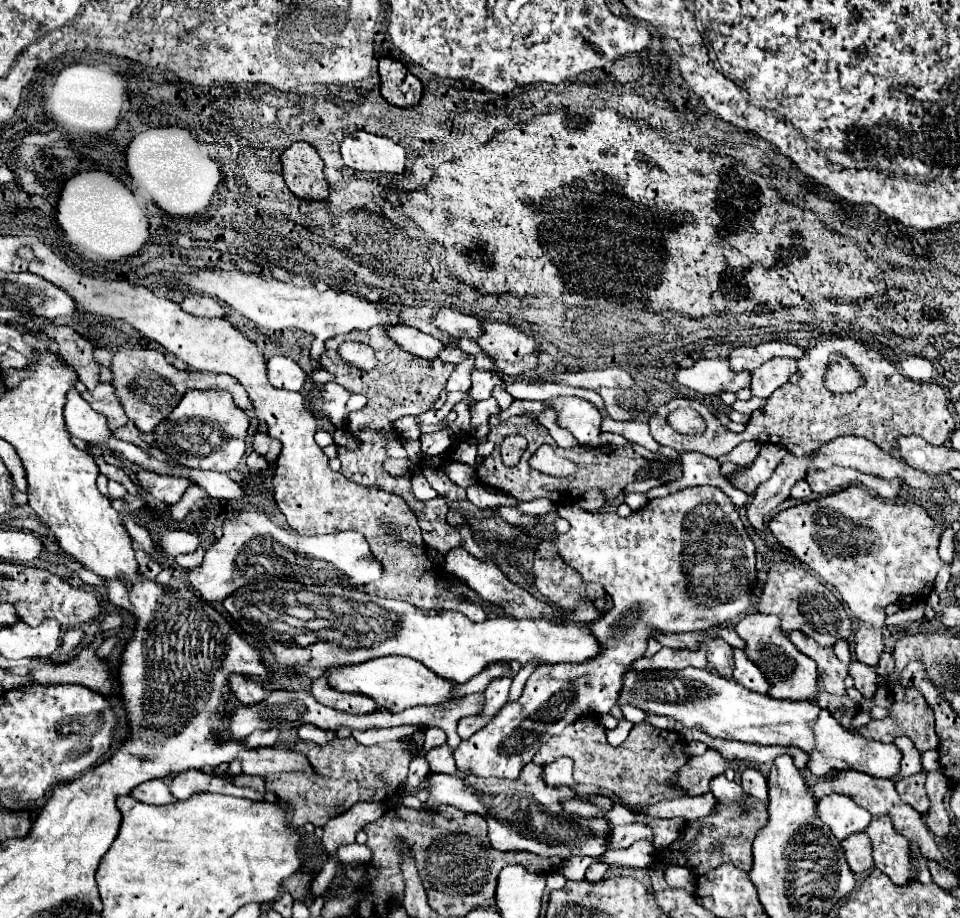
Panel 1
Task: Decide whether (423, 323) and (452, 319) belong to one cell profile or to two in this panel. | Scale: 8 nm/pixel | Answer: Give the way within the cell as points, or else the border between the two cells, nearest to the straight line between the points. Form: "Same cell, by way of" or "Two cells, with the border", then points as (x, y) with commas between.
Two cells, with the border (436, 308), (435, 314), (431, 317), (431, 323), (436, 328), (438, 328), (438, 330), (448, 333), (449, 337), (451, 338)

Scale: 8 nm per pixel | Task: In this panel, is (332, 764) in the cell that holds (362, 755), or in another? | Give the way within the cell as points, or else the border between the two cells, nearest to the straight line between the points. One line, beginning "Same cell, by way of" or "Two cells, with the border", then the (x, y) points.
Same cell, by way of (339, 759)

